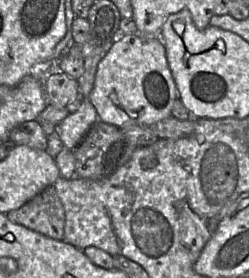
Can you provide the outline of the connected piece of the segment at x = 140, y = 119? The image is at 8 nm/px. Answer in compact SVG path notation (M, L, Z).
M139 33L127 34L115 41L98 64L89 98L98 119L119 128L132 124L152 126L170 117L178 92L164 44L156 37Z

